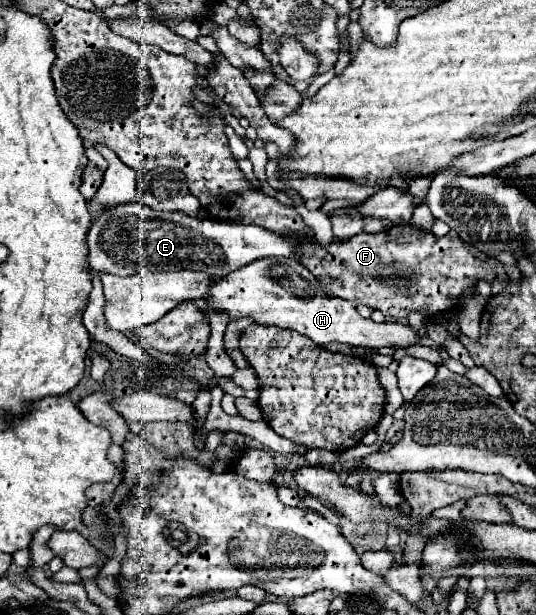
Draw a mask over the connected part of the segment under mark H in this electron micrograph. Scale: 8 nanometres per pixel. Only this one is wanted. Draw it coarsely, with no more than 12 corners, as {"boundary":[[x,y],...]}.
{"boundary":[[296,256],[260,258],[210,286],[206,310],[296,330],[316,346],[384,352],[410,326],[360,318]]}

